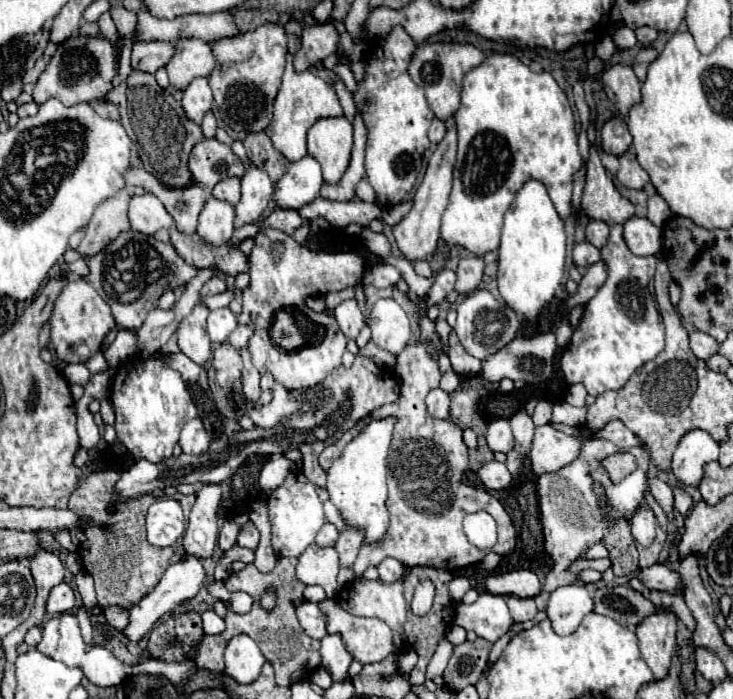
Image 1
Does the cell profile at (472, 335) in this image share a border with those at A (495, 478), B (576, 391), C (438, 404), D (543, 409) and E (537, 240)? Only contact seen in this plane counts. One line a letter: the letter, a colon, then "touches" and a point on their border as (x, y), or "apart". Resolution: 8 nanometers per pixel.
A: apart
B: apart
C: apart
D: apart
E: touches (507, 305)

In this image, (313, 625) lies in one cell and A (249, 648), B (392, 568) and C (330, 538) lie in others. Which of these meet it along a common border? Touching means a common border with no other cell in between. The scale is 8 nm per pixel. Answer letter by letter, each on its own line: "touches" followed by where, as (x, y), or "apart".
A: apart
B: apart
C: apart

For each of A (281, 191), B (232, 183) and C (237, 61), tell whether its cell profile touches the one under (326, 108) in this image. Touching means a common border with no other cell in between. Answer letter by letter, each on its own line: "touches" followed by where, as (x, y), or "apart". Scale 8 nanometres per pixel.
A: touches (299, 159)
B: apart
C: touches (279, 87)

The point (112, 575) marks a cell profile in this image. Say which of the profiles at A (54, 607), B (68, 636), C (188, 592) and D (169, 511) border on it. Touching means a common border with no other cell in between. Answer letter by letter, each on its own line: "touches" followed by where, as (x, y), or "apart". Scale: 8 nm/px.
A: apart
B: apart
C: touches (158, 582)
D: touches (146, 533)

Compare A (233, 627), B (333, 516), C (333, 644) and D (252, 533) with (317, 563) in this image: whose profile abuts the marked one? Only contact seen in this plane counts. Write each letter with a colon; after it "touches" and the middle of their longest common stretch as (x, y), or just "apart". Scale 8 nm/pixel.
A: touches (295, 574)
B: apart
C: apart
D: apart

